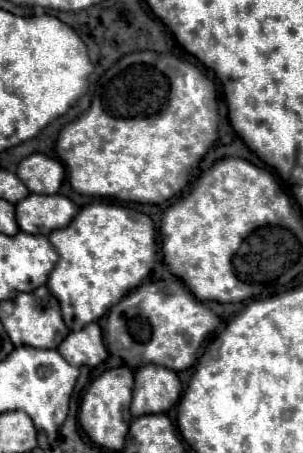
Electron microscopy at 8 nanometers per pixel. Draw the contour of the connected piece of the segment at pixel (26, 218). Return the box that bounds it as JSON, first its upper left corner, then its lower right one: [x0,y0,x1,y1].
[17,195,77,235]

